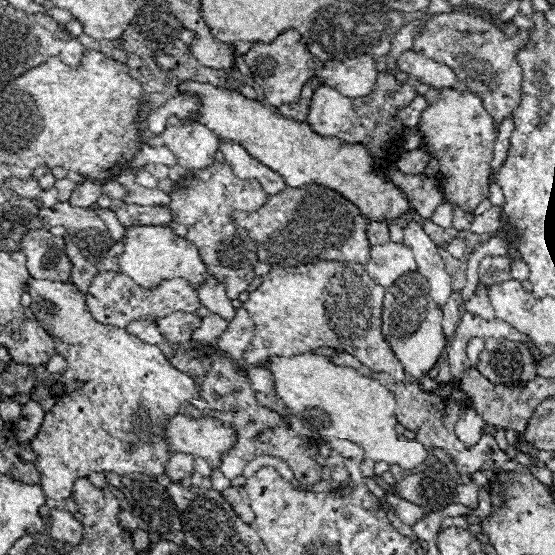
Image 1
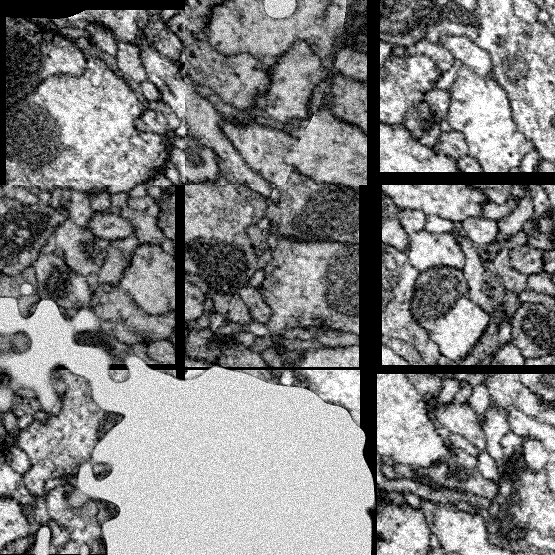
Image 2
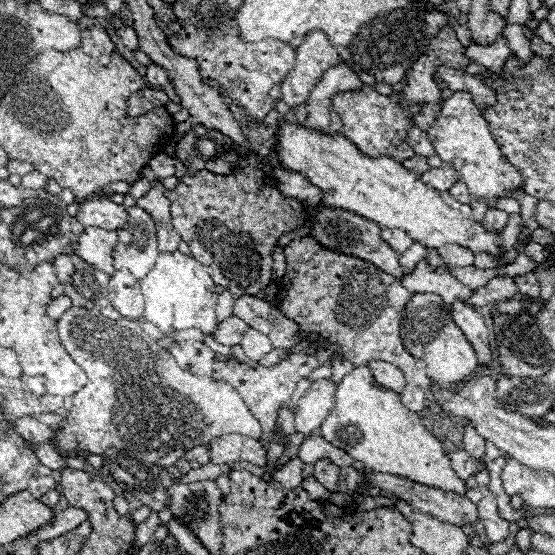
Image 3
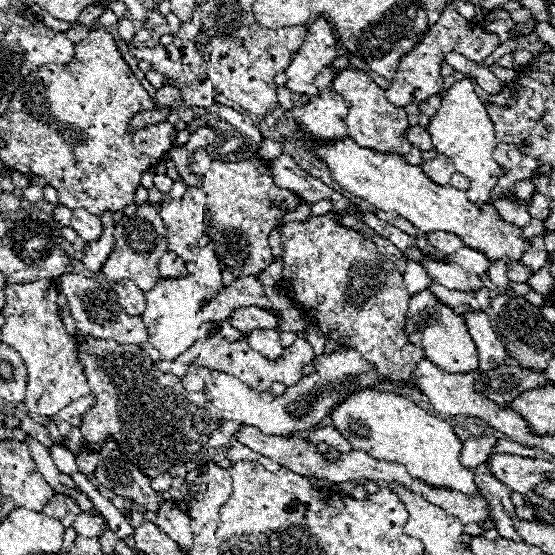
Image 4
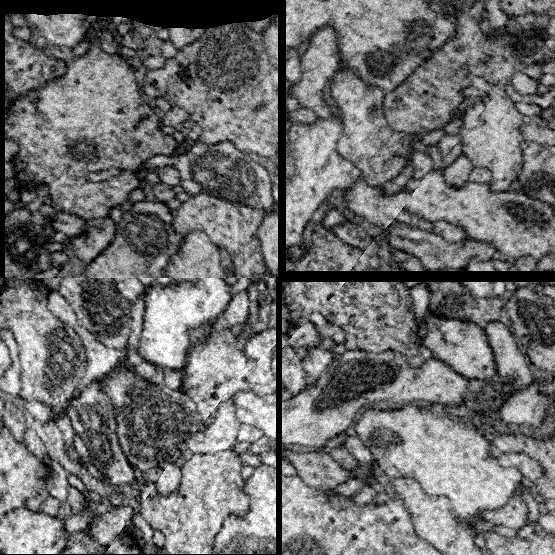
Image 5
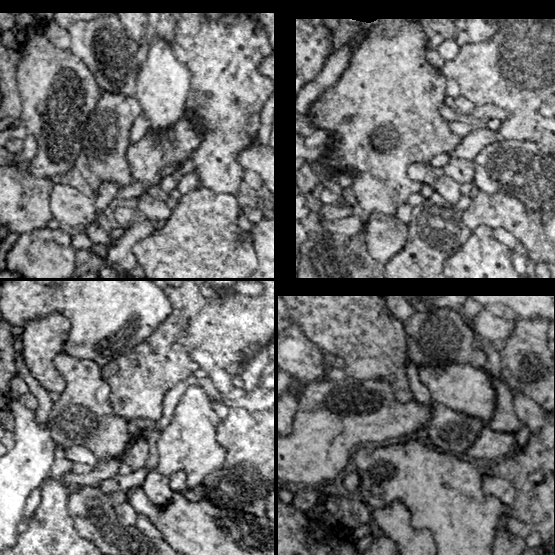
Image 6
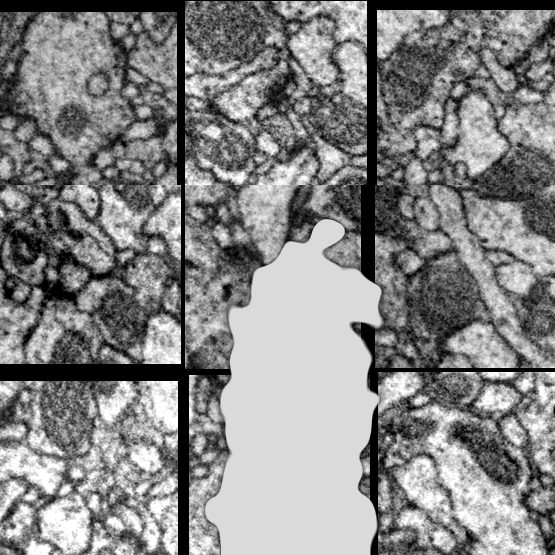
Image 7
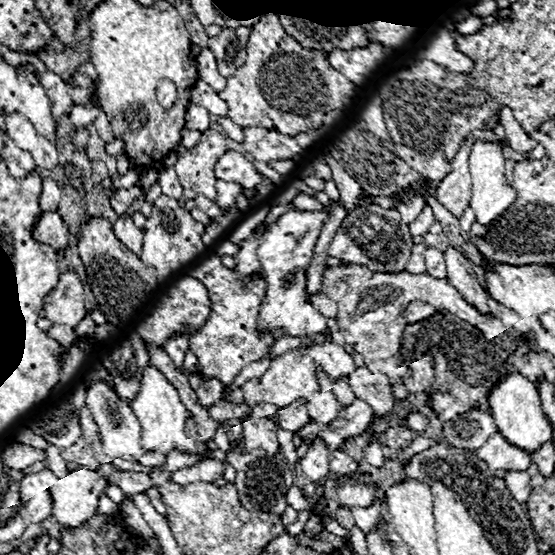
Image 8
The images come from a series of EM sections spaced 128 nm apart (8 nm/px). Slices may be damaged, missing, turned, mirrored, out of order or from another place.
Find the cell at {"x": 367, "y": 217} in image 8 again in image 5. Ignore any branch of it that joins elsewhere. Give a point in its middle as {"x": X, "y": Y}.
{"x": 434, "y": 253}

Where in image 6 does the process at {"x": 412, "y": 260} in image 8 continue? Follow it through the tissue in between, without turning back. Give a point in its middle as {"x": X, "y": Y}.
{"x": 125, "y": 515}

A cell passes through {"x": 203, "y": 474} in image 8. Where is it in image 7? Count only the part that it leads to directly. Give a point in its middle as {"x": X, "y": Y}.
{"x": 169, "y": 486}

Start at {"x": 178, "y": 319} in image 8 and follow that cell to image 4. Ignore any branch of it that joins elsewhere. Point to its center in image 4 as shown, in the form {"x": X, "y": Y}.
{"x": 132, "y": 299}

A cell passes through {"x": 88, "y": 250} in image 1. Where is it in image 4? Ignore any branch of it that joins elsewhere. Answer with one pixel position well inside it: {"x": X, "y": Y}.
{"x": 96, "y": 254}

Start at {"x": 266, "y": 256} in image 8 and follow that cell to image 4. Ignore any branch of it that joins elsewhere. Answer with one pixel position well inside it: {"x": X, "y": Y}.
{"x": 322, "y": 119}

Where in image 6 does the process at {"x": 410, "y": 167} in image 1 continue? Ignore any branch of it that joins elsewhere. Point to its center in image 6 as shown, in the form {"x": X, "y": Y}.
{"x": 156, "y": 488}

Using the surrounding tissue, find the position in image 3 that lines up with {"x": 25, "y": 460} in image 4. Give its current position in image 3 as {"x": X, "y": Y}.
{"x": 24, "y": 446}

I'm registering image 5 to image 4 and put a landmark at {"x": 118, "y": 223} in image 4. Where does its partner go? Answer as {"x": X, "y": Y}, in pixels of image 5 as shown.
{"x": 117, "y": 226}

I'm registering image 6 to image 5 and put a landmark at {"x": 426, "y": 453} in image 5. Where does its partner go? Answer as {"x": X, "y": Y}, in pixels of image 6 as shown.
{"x": 412, "y": 484}

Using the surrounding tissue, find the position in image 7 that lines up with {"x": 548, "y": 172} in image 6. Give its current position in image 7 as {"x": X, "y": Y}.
{"x": 241, "y": 137}

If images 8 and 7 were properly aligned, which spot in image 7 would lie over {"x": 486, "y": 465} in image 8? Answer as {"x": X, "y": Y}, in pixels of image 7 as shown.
{"x": 476, "y": 411}

